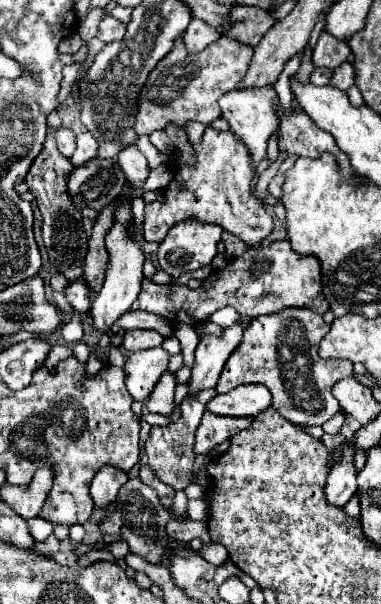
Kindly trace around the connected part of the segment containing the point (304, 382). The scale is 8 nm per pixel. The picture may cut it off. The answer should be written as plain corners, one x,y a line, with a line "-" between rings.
282,308
280,312
254,318
244,332
242,344
232,352
232,356
228,358
224,366
224,372
216,384
218,394
226,394
240,384
264,384
272,392
274,410
280,412
280,416
284,416
292,424
306,424
306,426
318,424
320,426
328,422
332,416
340,412
340,404
332,396
330,390
338,380
352,374
352,362
340,360
340,358
324,360
318,356
318,344
322,336
328,334
328,330
330,326
322,320
322,316
312,312
310,308

